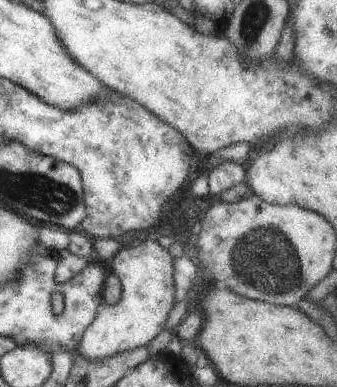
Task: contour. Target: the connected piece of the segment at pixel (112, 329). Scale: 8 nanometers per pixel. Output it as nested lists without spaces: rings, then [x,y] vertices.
[[[145,240],[135,247],[123,245],[109,264],[111,272],[119,279],[121,296],[115,304],[102,302],[98,306],[95,318],[82,332],[74,354],[87,361],[99,362],[117,352],[147,345],[159,334],[173,306],[172,262],[167,249],[154,240]]]

